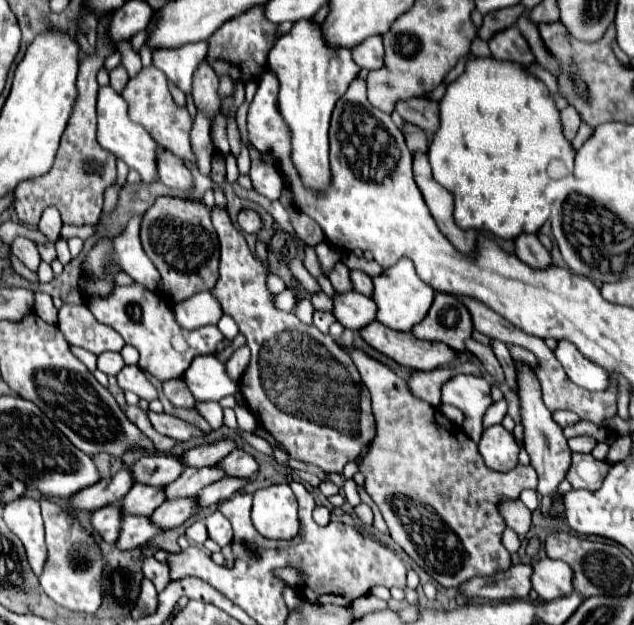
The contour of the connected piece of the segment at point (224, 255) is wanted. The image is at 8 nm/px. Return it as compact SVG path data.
M215 208L211 212L211 220L221 244L221 276L211 292L221 302L223 312L237 322L239 332L247 338L247 346L251 348L251 362L239 380L239 390L249 410L257 416L259 424L287 448L291 458L315 464L327 474L341 472L343 466L355 460L375 438L375 418L371 412L369 390L365 390L349 354L339 348L331 336L321 334L315 326L305 326L295 314L281 312L273 306L273 294L265 286L267 270L251 254L243 234L231 224L227 212Z

